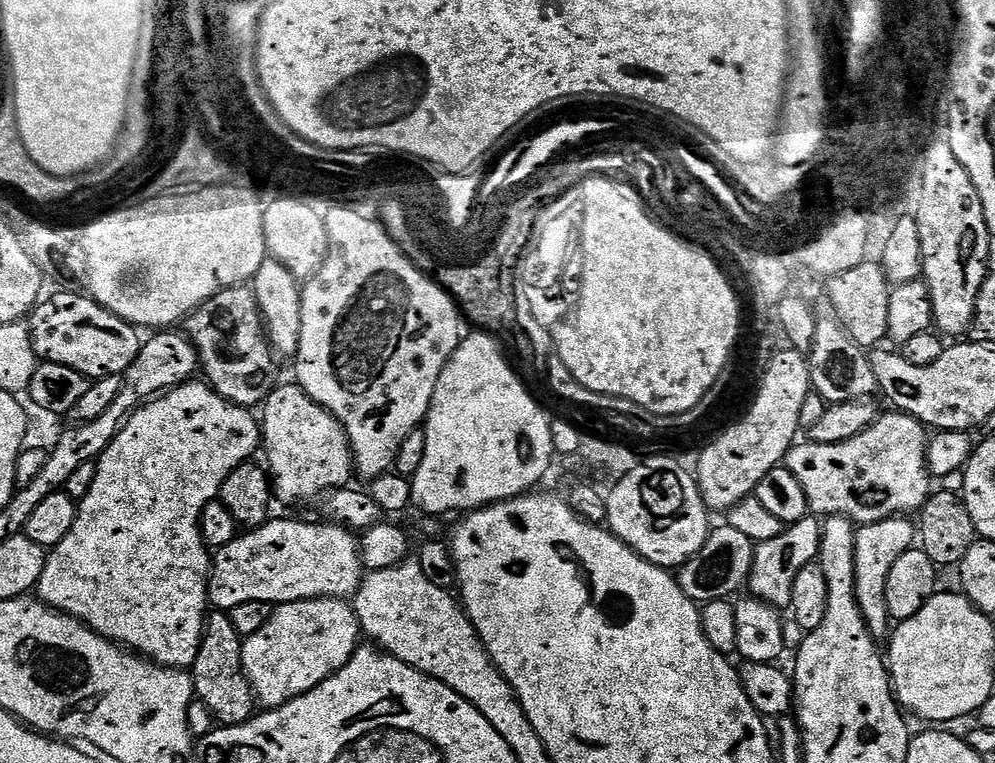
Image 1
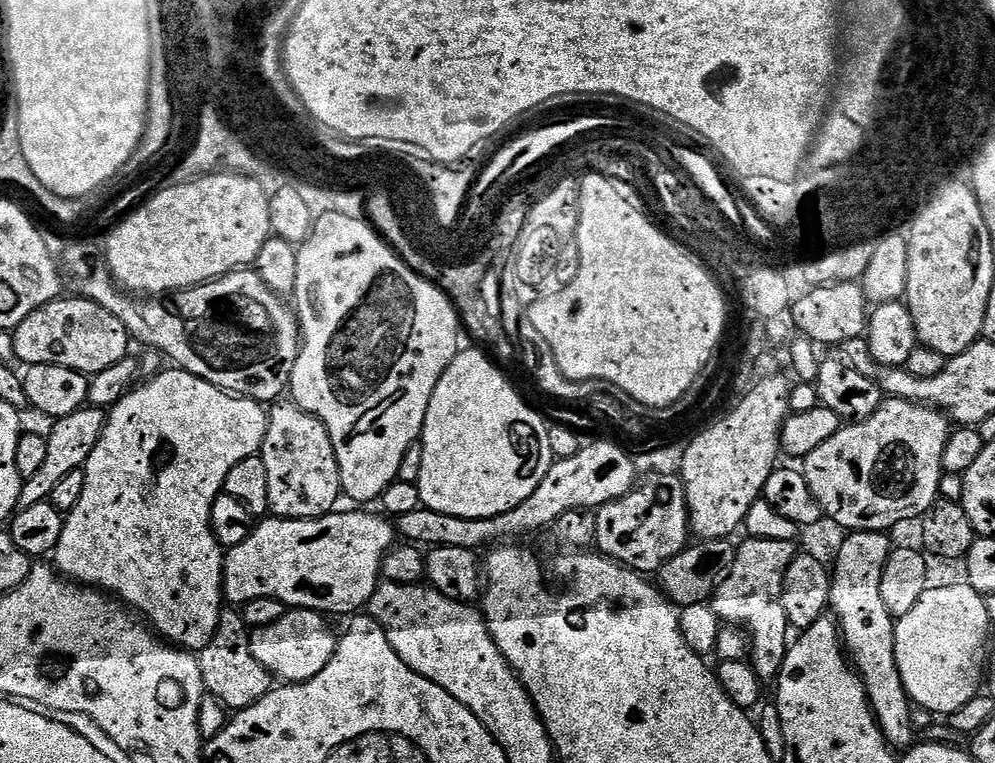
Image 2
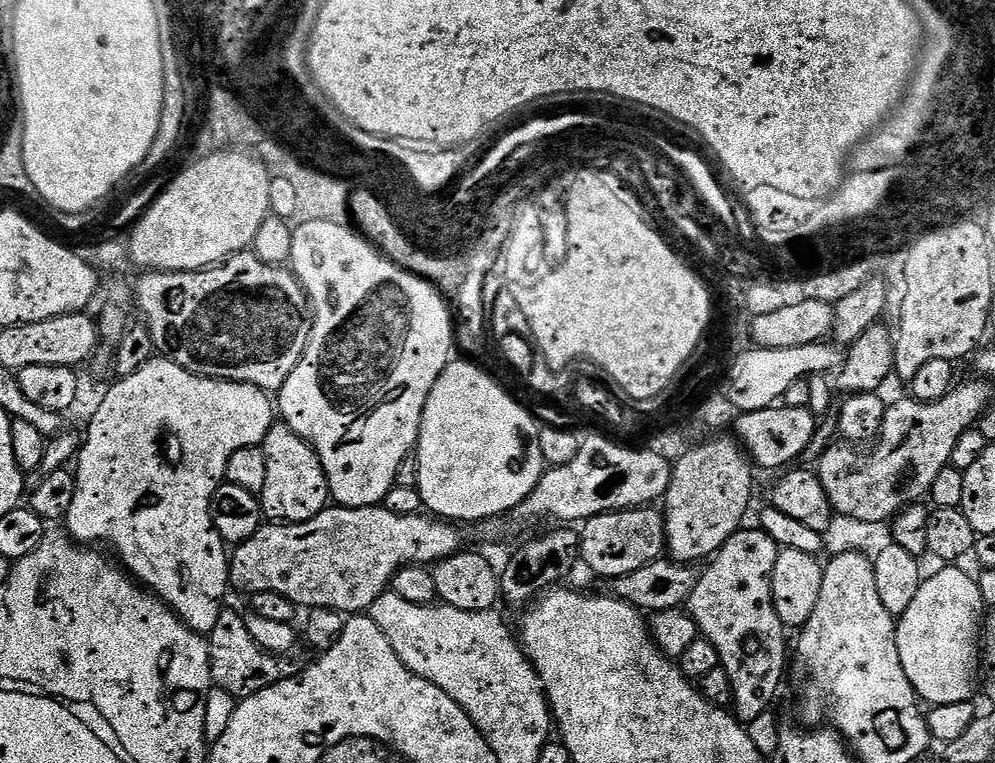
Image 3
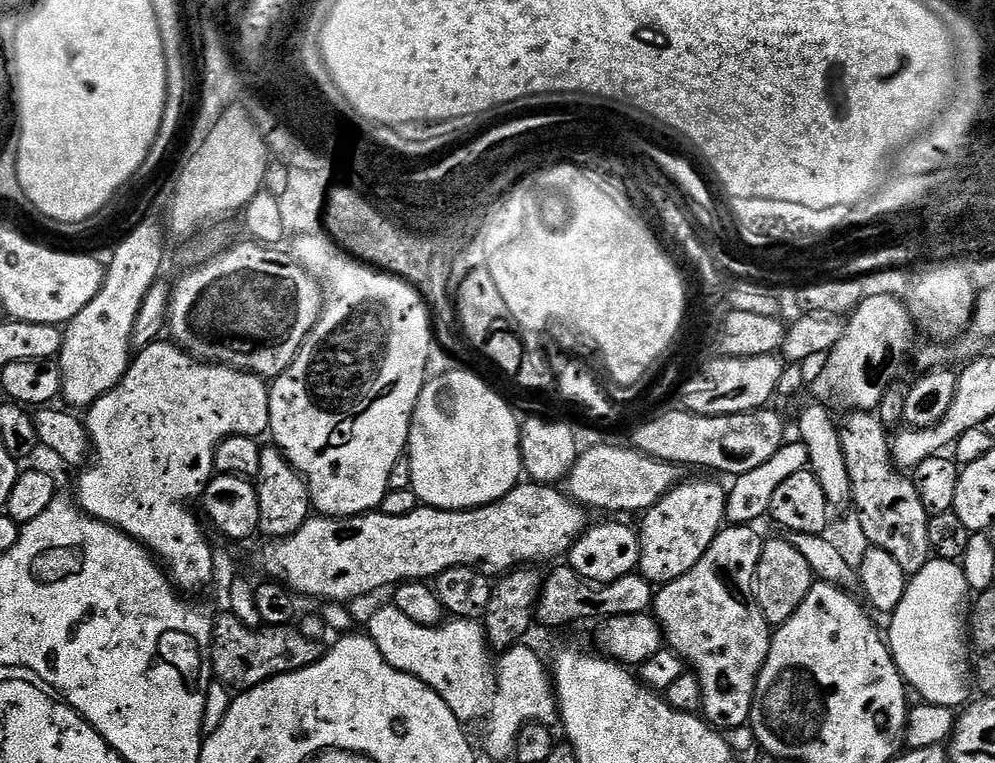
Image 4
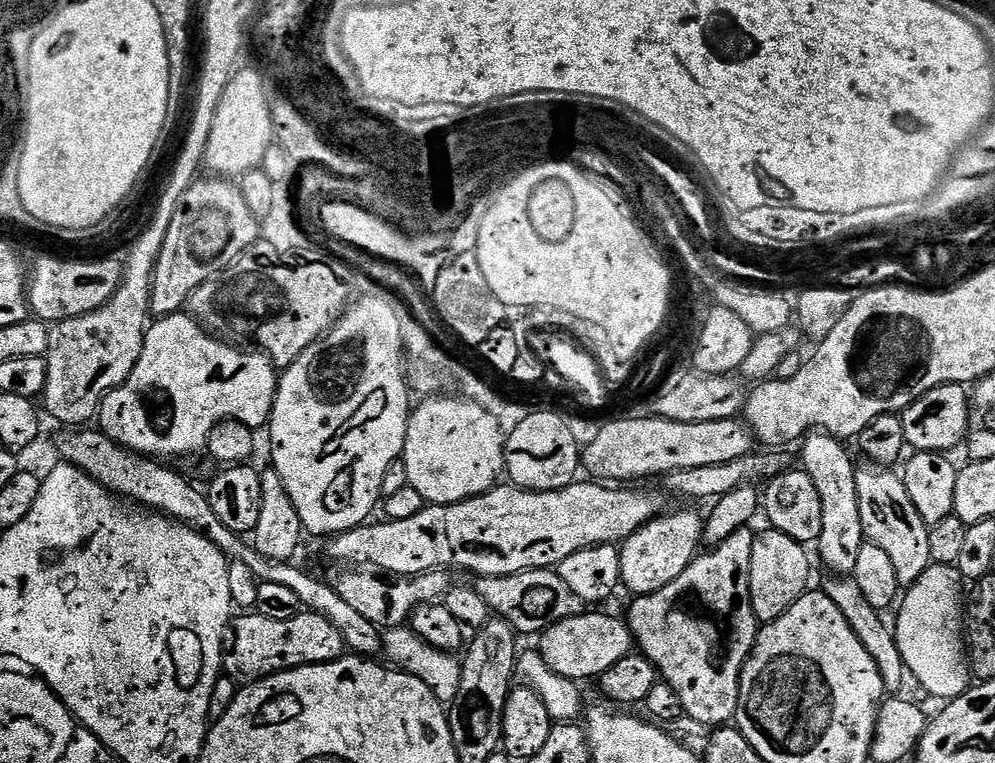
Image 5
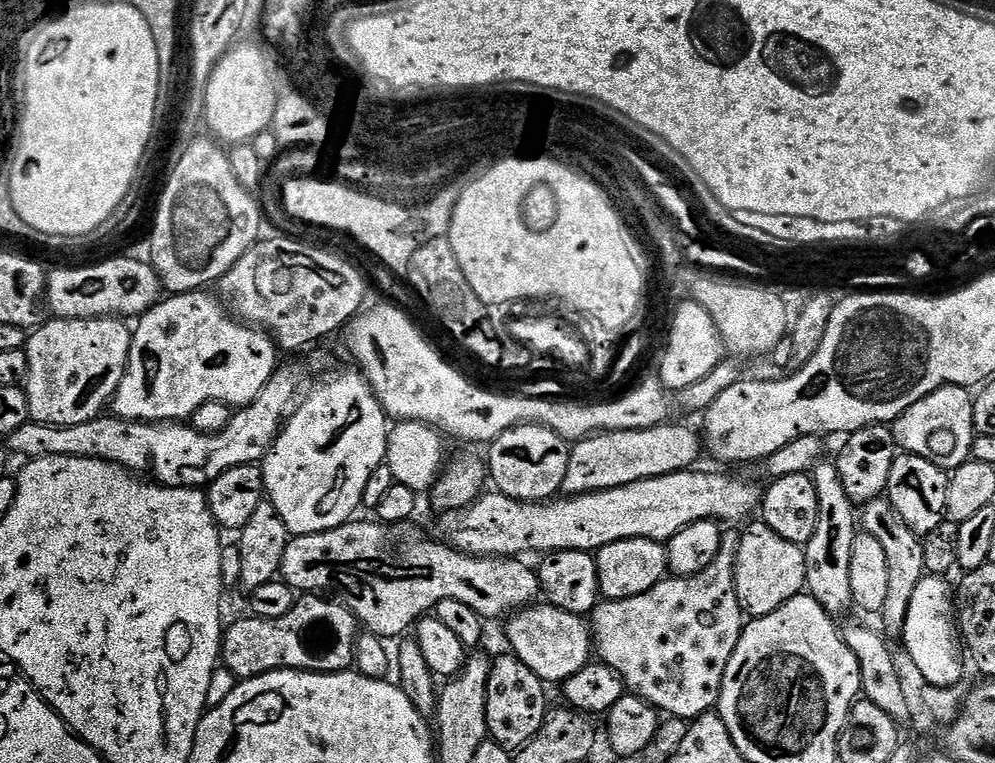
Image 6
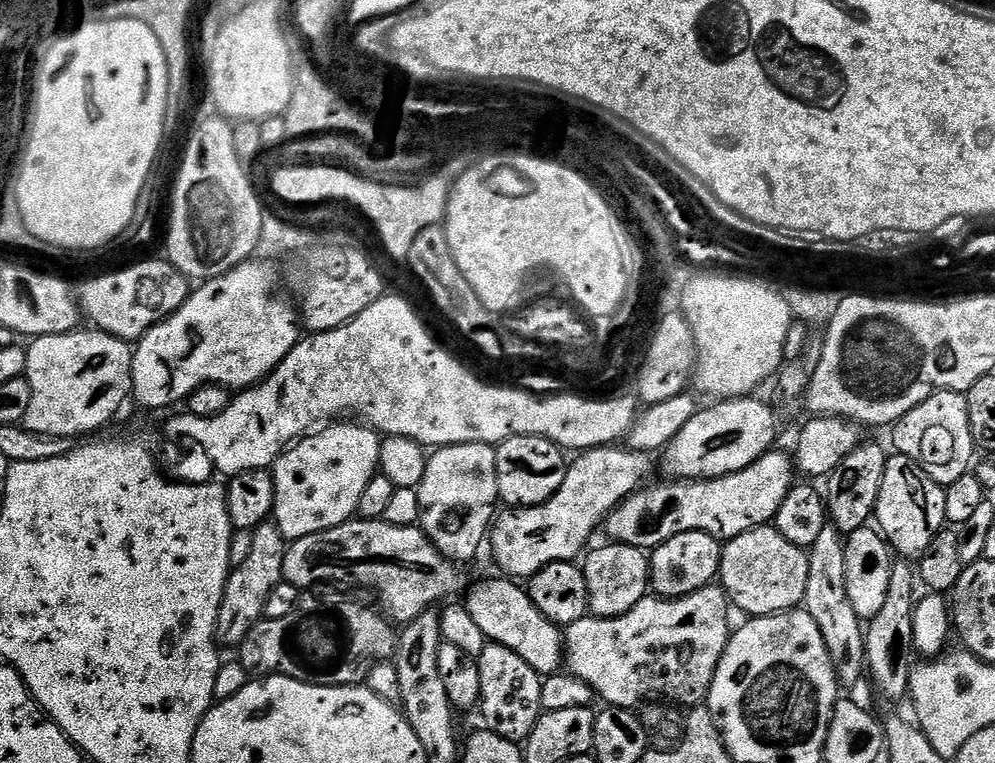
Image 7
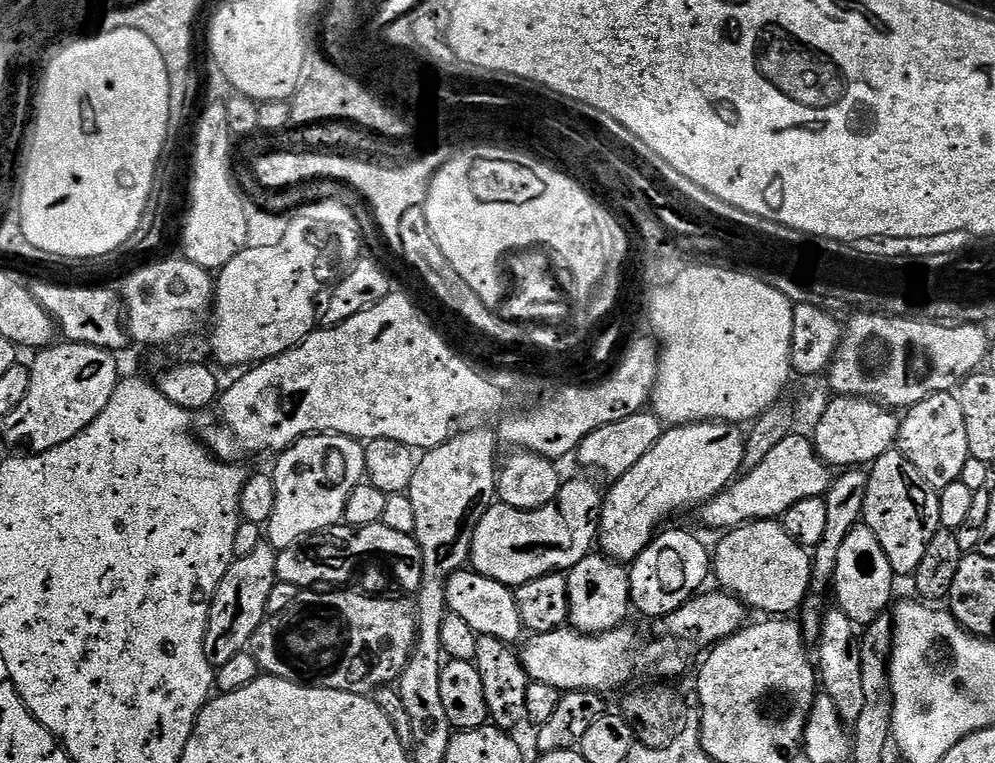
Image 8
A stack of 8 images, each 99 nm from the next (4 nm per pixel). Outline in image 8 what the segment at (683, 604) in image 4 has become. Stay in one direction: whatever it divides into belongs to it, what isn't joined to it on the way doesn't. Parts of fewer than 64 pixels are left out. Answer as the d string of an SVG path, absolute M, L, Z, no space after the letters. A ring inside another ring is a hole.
M565 626L554 630L553 632L537 632L531 637L532 641L520 648L518 655L521 663L524 664L525 674L529 681L545 683L546 686L552 686L561 694L565 692L598 692L608 694L611 688L620 688L623 684L628 684L632 680L635 672L640 672L643 668L653 668L660 676L672 676L680 668L680 660L672 652L663 652L658 645L652 644L649 648L643 648L640 645L640 636L629 626L621 626L601 632L599 634L589 634L586 632L577 632L571 626Z

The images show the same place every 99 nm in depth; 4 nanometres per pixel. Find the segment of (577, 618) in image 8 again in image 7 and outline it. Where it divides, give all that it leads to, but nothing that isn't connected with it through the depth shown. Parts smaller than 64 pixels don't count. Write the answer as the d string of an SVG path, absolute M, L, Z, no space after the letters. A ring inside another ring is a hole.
M608 542L605 545L605 548L594 549L593 547L583 557L582 567L588 591L589 613L602 618L614 618L626 614L649 595L650 556L645 549L635 548L629 544Z

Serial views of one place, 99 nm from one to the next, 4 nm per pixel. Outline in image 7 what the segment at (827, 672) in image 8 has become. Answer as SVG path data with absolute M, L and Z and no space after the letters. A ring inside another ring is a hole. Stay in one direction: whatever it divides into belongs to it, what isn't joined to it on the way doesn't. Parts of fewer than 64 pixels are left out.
M827 526L818 534L818 542L807 549L810 572L806 578L806 594L803 611L818 622L818 630L822 630L822 638L826 642L826 650L836 667L836 677L841 685L856 684L863 675L866 661L864 658L864 634L862 621L854 614L854 606L850 606L850 598L846 594L846 558L844 557L845 537L835 528Z

